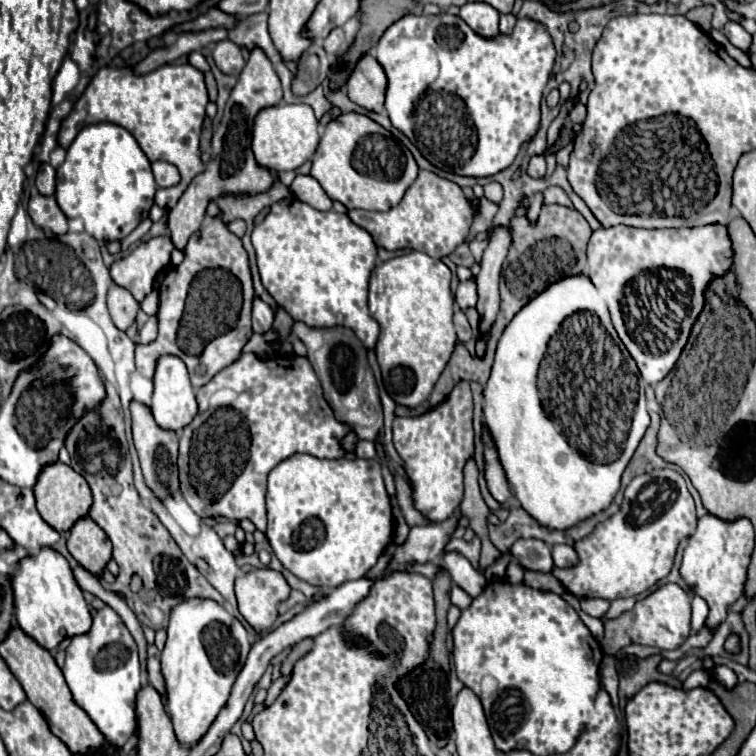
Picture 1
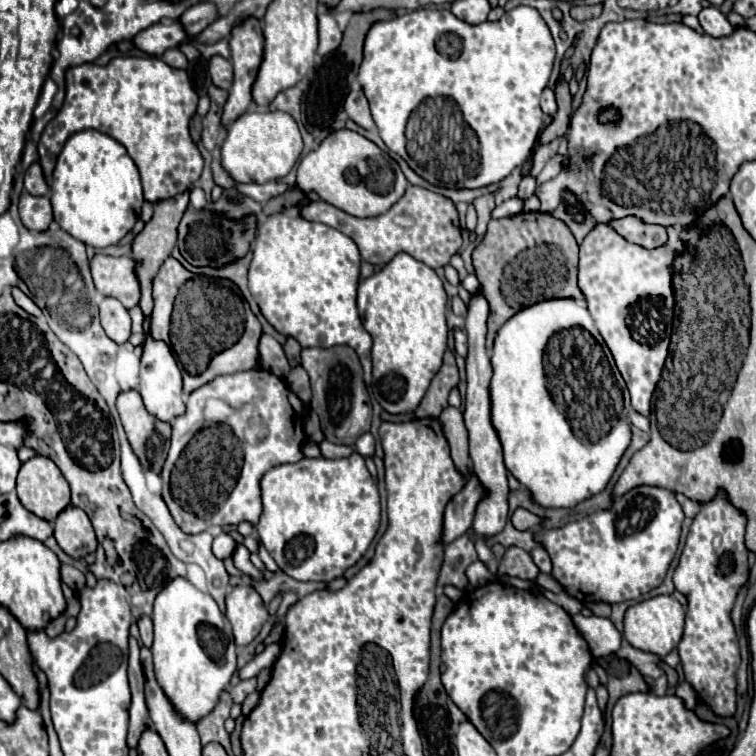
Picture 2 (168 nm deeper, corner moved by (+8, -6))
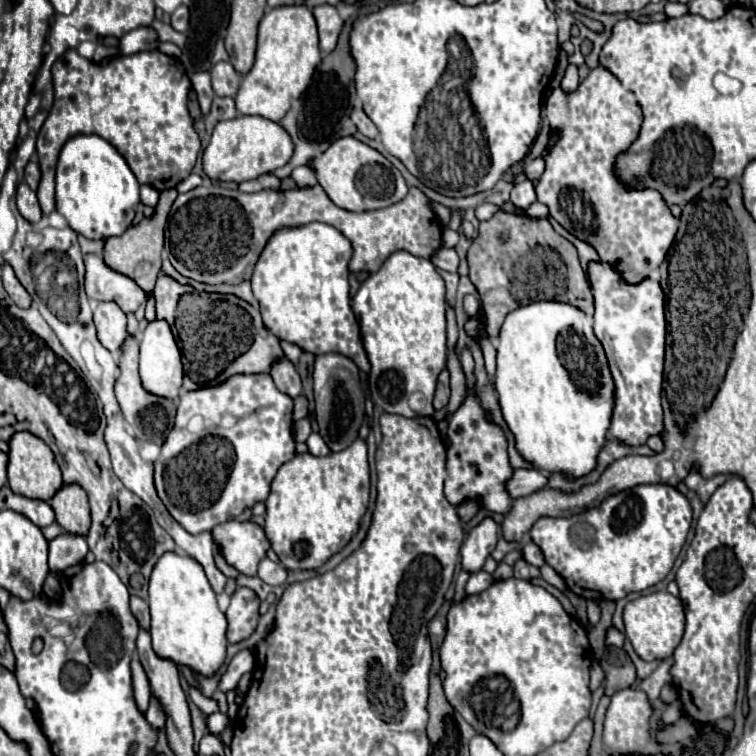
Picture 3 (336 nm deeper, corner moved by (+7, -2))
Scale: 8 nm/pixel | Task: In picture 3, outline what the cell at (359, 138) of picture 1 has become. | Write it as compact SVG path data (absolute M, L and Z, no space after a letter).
M342 136L330 144L330 148L314 156L308 166L314 170L318 184L324 188L328 198L350 212L366 212L392 206L408 194L408 186L400 170L384 158L378 150L356 140L354 136Z

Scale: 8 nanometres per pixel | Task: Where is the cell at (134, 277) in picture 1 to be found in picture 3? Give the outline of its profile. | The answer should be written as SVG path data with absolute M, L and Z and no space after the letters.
M86 254L84 264L86 264L84 286L86 286L88 298L112 300L126 314L136 312L138 306L146 302L144 290L140 290L140 286L132 278L106 266L102 254Z

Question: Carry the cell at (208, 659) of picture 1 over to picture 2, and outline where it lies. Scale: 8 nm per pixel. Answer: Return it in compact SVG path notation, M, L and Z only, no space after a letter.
M173 578L161 588L151 618L155 626L151 652L157 682L173 702L175 710L183 718L197 722L215 708L219 694L237 670L231 626L221 614L217 602L187 578Z

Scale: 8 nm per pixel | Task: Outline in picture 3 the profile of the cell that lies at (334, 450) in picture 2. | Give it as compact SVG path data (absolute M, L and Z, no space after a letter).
M312 432L306 444L308 444L308 452L314 456L328 456L330 454L330 448L326 446L326 442L322 442L322 436L318 432Z

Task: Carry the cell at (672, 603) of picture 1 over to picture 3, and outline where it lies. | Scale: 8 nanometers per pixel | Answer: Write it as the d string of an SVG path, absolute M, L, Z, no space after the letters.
M652 592L646 596L640 596L626 604L624 608L624 626L626 636L632 642L636 654L644 660L664 660L672 656L674 648L678 646L682 634L684 634L684 606L680 598L672 596L670 592Z

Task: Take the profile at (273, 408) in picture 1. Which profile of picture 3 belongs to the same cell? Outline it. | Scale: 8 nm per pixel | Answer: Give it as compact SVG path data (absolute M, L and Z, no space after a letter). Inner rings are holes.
M234 374L218 386L204 386L192 392L184 392L178 402L176 422L168 434L160 458L156 460L156 490L172 518L190 534L212 530L218 524L238 518L246 508L264 502L270 492L270 482L278 468L296 456L292 436L292 398L280 392L270 374ZM226 416L234 420L226 422ZM226 460L230 460L230 474L226 476ZM190 514L198 514L200 520L212 520L216 524L190 524ZM212 516L212 518L210 518Z

